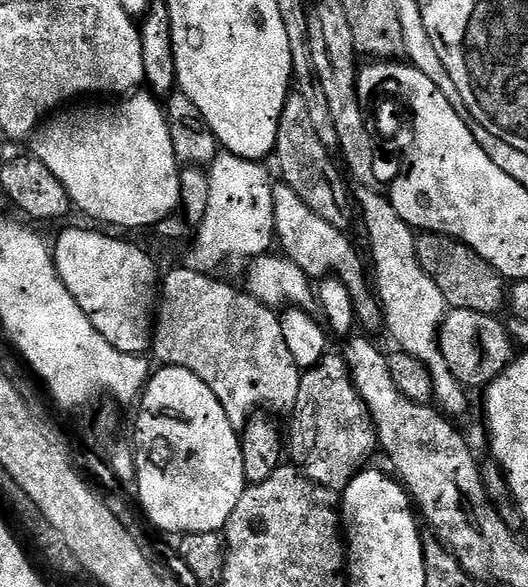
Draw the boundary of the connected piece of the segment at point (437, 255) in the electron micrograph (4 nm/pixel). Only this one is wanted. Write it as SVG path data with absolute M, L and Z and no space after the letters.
M420 233L416 237L418 261L425 273L442 289L442 297L449 308L474 309L474 313L499 316L506 307L506 280L486 262L473 247L448 235Z

